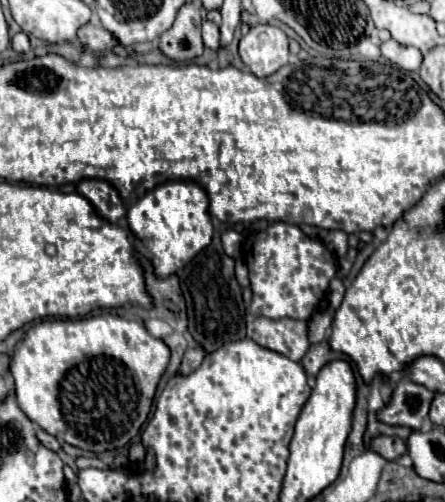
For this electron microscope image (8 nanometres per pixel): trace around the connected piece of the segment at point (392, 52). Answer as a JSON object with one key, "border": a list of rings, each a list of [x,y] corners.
{"border":[[[394,39],[384,41],[380,45],[380,53],[382,53],[382,57],[386,57],[390,63],[398,65],[404,71],[418,71],[420,63],[422,63],[422,53],[416,47],[400,45]]]}

